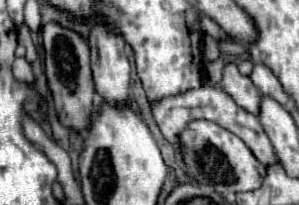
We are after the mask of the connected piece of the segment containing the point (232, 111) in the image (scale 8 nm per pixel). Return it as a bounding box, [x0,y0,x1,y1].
[153,86,277,166]

